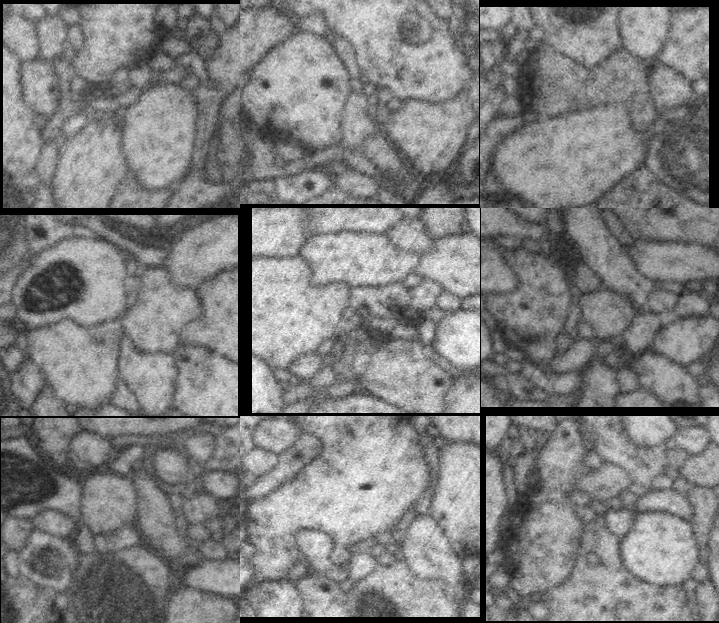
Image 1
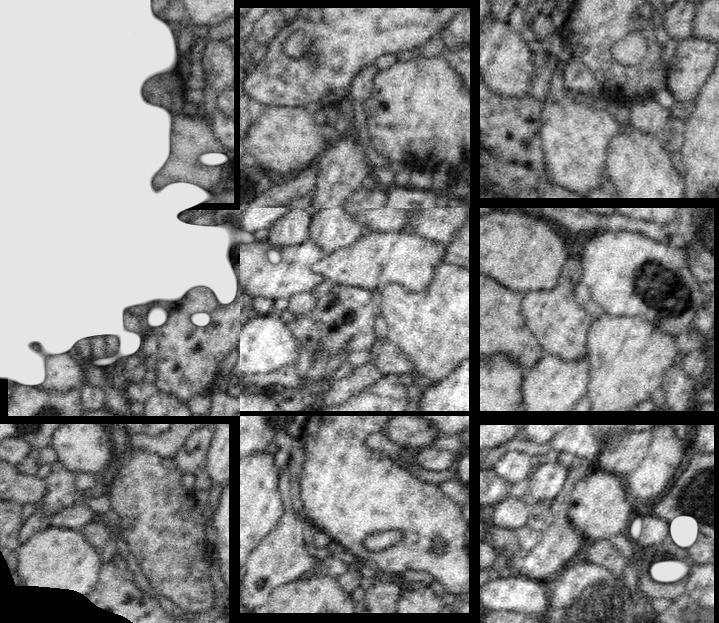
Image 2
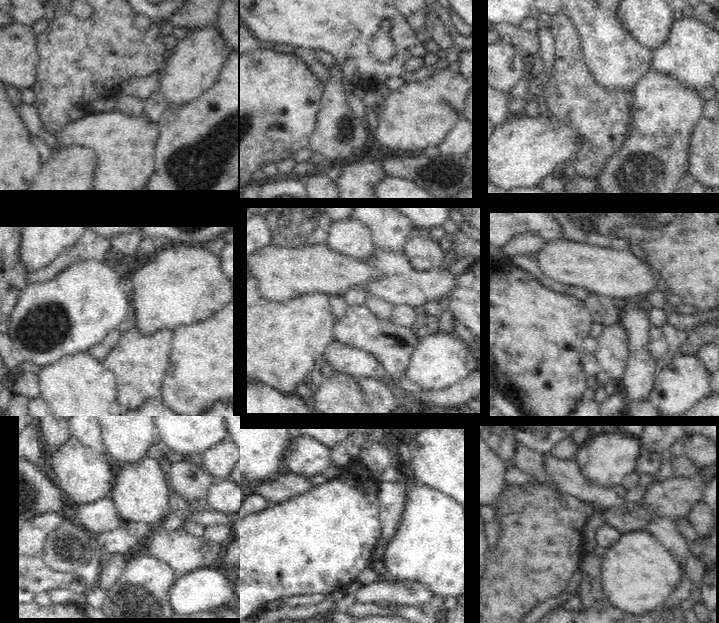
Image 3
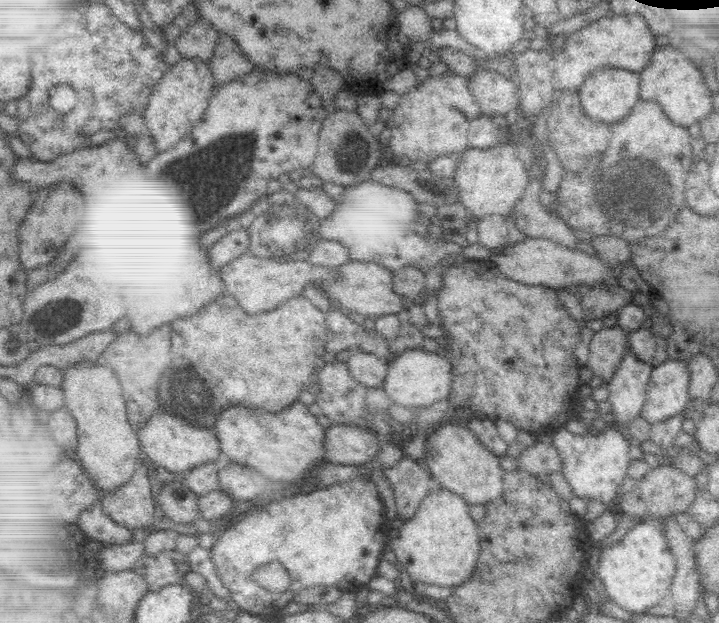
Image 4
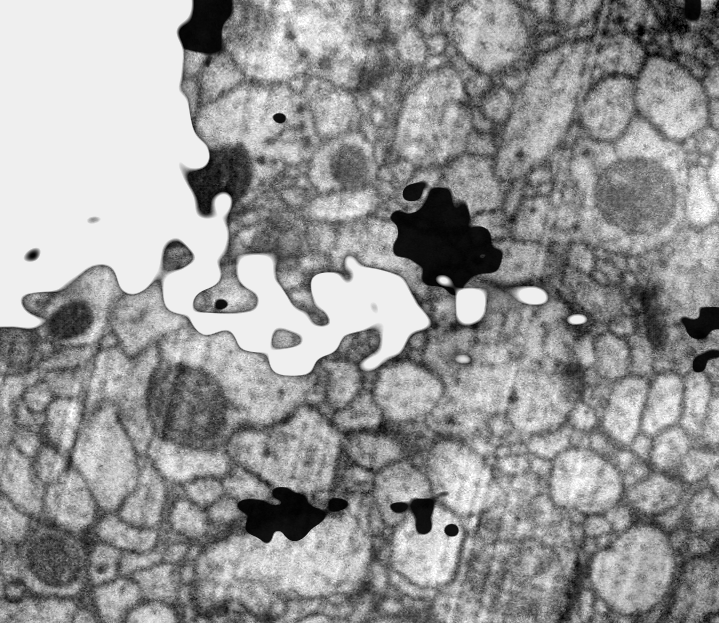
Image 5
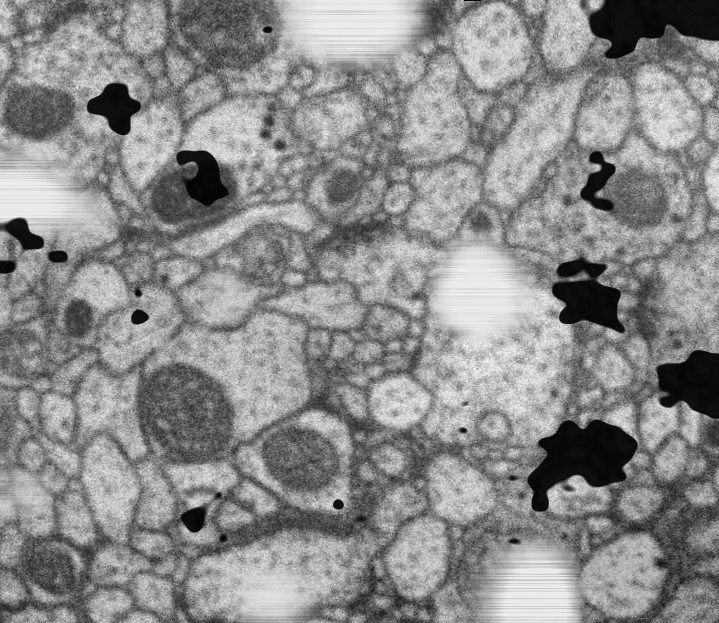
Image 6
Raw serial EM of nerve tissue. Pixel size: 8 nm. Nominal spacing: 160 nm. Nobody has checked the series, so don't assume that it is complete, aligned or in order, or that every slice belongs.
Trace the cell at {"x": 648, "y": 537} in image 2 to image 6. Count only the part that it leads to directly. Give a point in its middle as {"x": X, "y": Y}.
{"x": 151, "y": 544}

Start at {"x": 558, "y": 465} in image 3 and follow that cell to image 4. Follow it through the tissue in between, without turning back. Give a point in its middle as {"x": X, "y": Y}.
{"x": 541, "y": 459}

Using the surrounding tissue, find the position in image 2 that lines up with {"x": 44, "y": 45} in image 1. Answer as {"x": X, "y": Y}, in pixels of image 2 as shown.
{"x": 677, "y": 31}

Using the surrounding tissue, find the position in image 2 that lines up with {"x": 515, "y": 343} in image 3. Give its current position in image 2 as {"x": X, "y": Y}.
{"x": 220, "y": 340}

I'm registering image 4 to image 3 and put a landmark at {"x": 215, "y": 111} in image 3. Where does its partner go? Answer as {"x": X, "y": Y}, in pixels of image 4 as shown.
{"x": 218, "y": 129}

